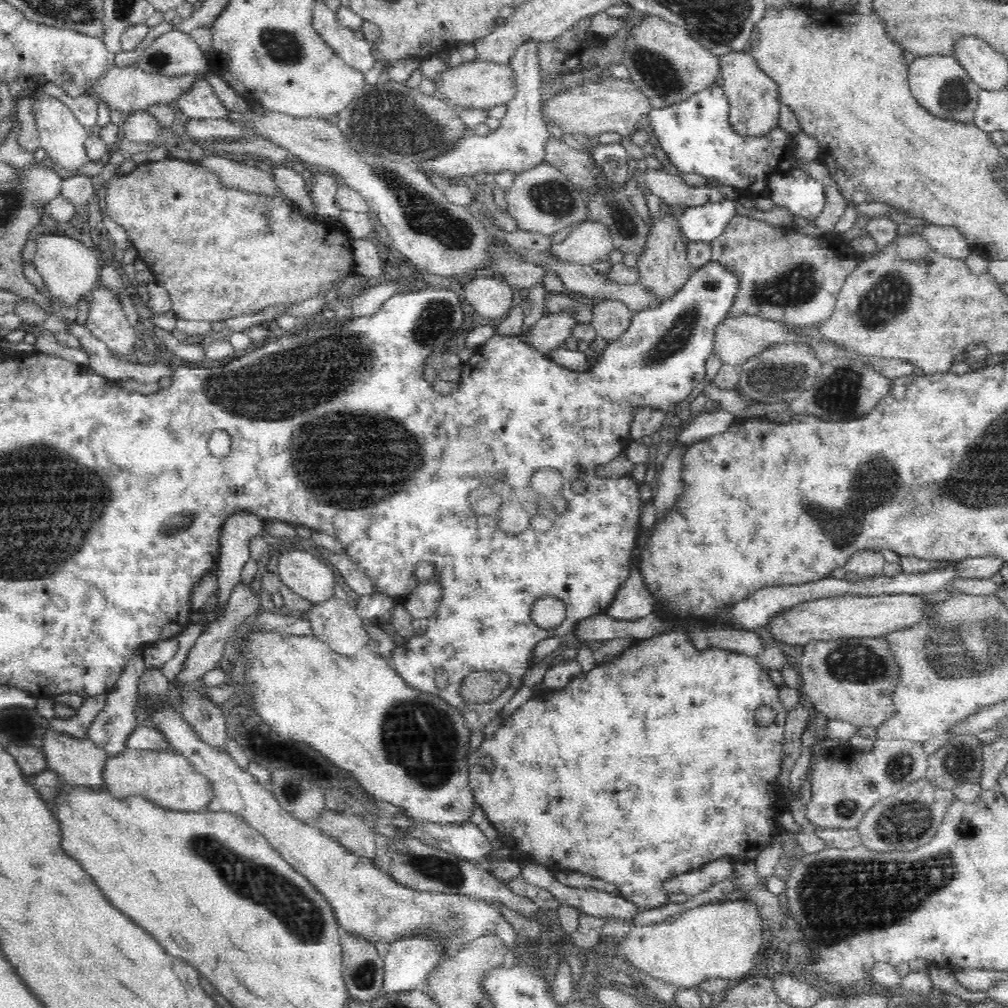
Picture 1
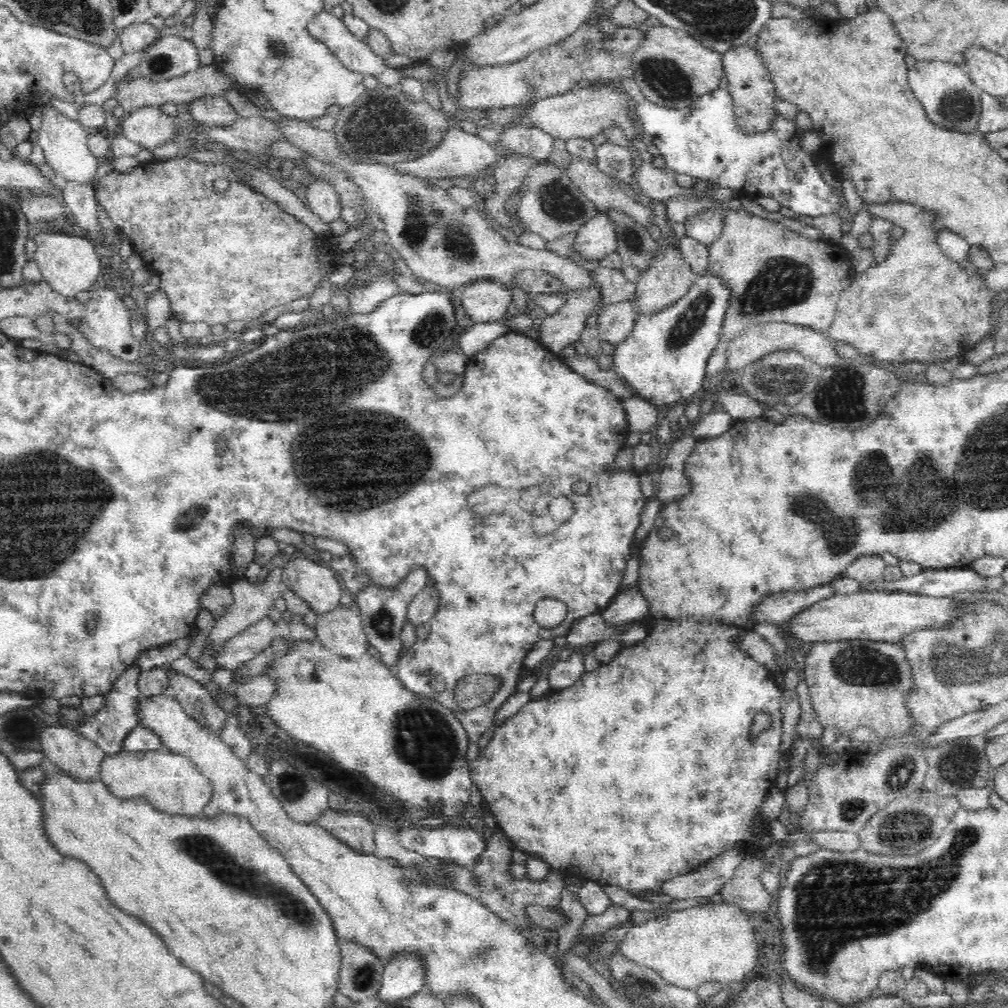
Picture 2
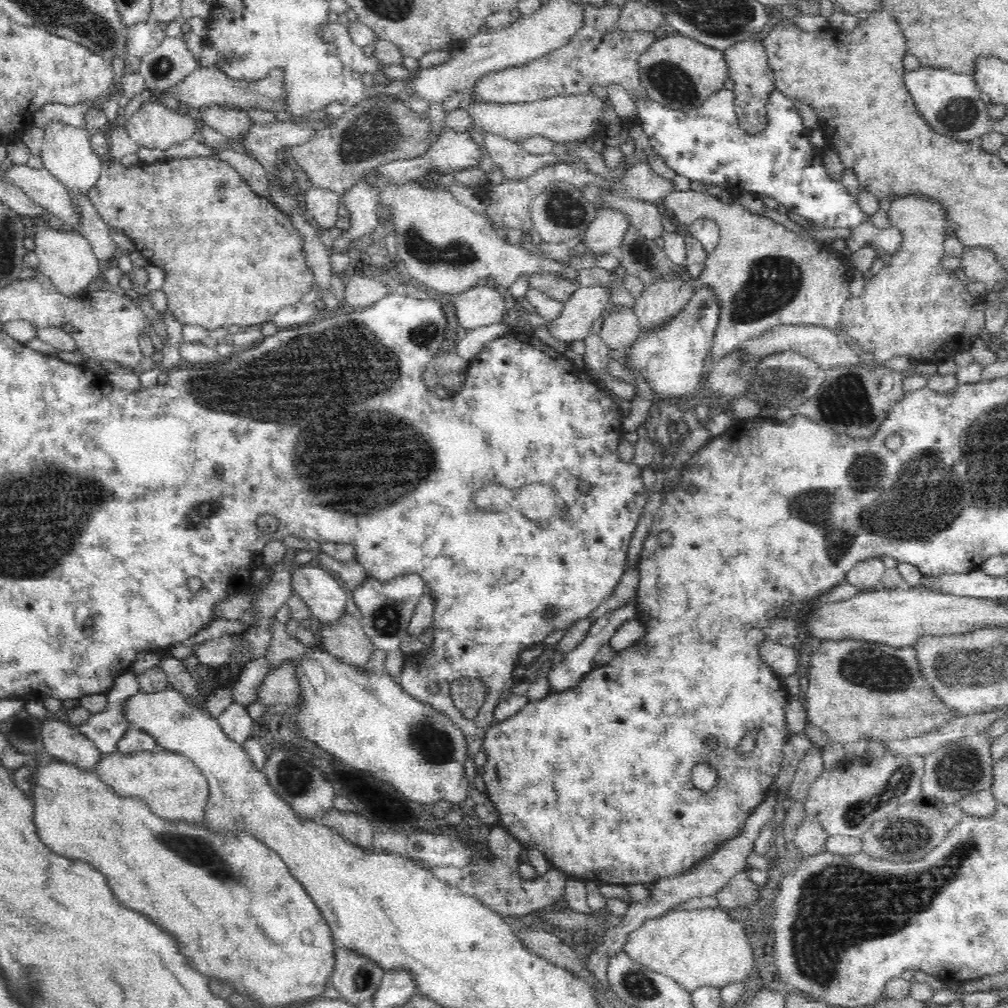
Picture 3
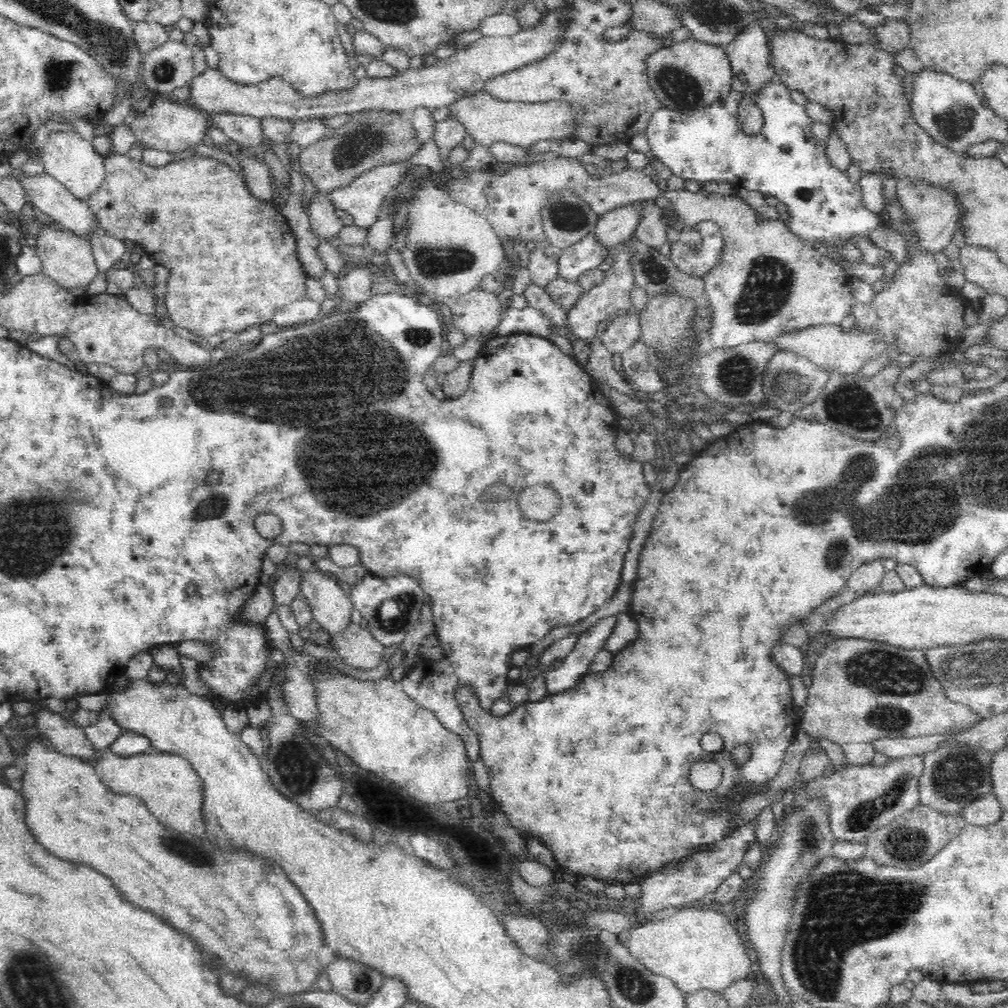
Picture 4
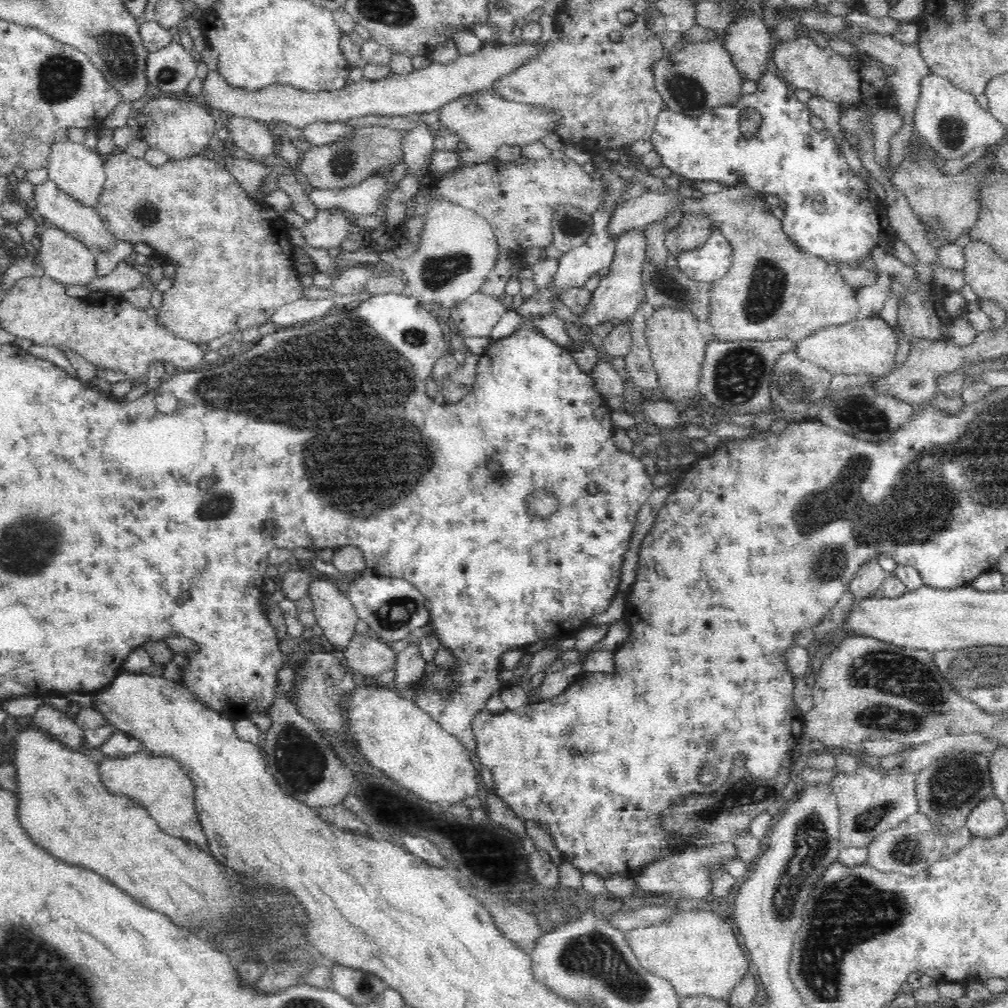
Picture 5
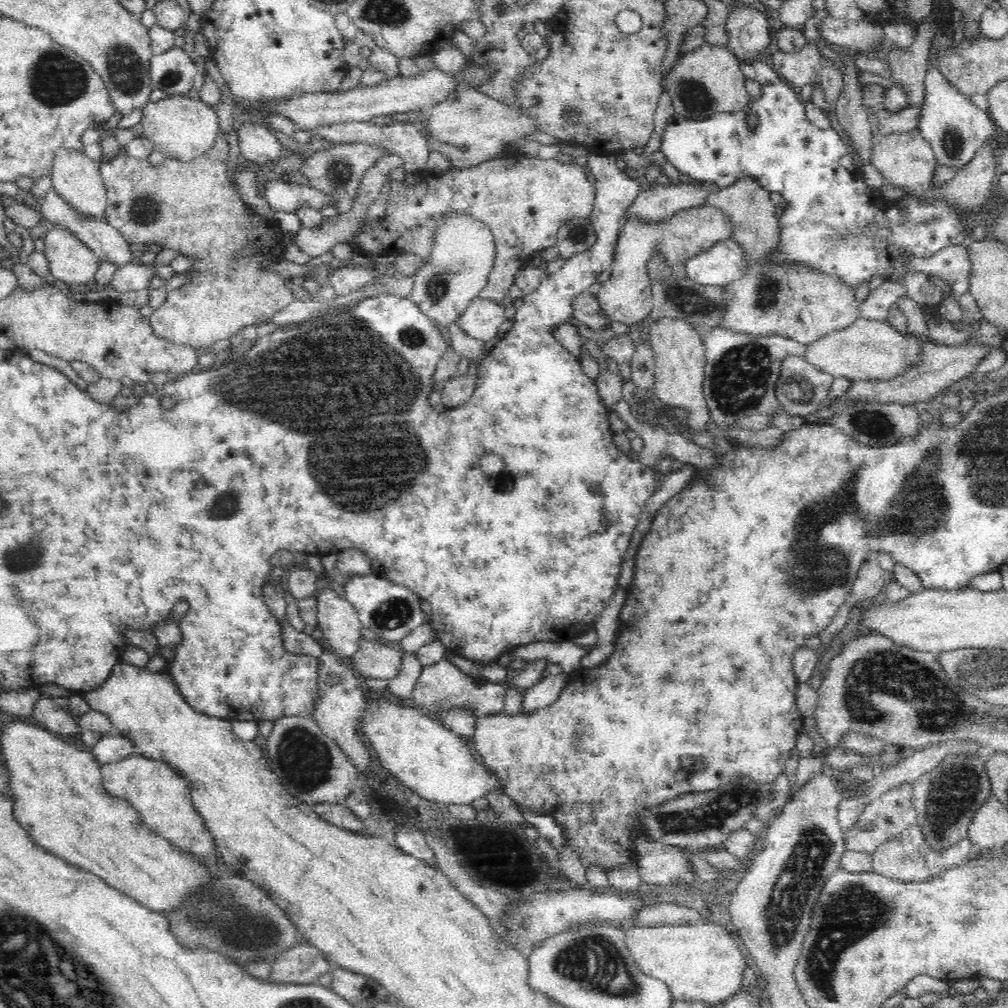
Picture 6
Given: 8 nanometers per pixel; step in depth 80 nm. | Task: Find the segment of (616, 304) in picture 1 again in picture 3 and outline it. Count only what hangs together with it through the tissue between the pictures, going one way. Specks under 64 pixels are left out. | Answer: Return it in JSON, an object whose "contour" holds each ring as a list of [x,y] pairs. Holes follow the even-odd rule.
{"contour":[[[616,307],[606,314],[599,335],[611,350],[628,351],[641,334],[639,318],[633,308]]]}

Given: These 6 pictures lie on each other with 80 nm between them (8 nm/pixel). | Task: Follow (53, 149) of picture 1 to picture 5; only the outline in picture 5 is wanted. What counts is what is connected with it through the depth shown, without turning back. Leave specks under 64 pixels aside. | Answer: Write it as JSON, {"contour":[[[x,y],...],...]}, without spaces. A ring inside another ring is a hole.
{"contour":[[[73,141],[66,142],[66,144],[54,144],[47,164],[49,180],[72,199],[86,207],[97,210],[99,200],[105,189],[106,175],[104,174],[103,162],[104,160],[99,154],[90,152],[83,144],[76,144]]]}

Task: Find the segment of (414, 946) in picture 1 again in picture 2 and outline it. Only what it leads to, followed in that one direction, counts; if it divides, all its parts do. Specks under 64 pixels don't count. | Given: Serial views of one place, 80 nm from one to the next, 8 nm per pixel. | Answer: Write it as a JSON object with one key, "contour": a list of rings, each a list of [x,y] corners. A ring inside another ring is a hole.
{"contour":[[[398,955],[385,966],[378,991],[380,1005],[408,1000],[421,992],[424,983],[424,965],[416,957]]]}

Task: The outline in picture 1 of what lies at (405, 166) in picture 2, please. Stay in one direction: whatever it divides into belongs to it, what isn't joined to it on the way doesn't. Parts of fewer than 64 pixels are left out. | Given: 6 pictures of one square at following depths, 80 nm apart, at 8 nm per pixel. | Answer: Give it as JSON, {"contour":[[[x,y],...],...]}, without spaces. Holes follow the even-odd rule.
{"contour":[[[528,42],[518,48],[510,62],[512,71],[516,73],[518,92],[507,104],[505,116],[501,119],[500,128],[489,135],[480,136],[467,132],[456,138],[453,148],[441,153],[438,157],[426,160],[420,165],[412,164],[426,176],[438,177],[470,176],[474,177],[479,172],[496,173],[500,170],[524,172],[546,161],[547,146],[552,138],[544,120],[540,117],[541,75],[539,72],[539,44]]]}

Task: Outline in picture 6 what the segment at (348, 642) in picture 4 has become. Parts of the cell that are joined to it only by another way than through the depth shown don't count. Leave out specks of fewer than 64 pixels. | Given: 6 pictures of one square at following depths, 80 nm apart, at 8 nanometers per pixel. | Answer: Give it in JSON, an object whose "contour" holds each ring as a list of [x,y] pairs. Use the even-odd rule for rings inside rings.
{"contour":[[[362,639],[353,661],[348,663],[362,677],[389,681],[400,672],[402,661],[400,650]]]}

